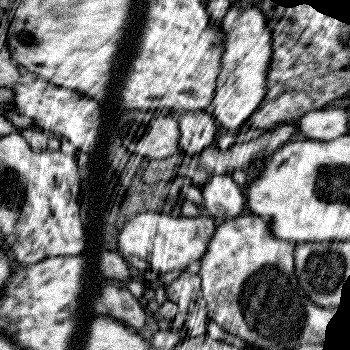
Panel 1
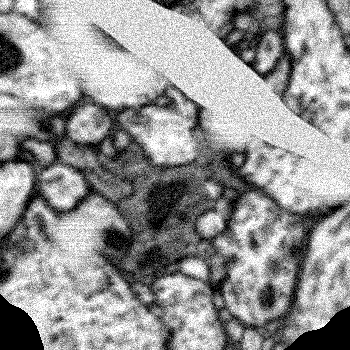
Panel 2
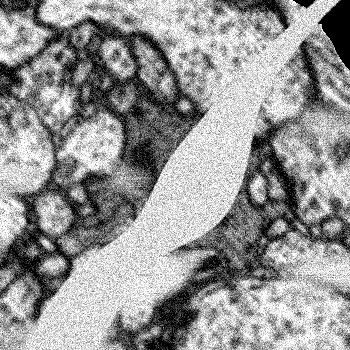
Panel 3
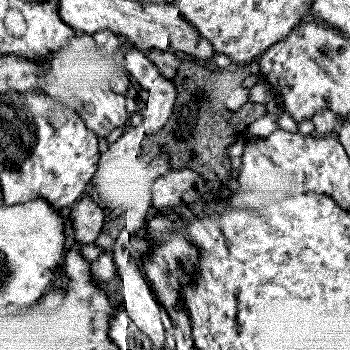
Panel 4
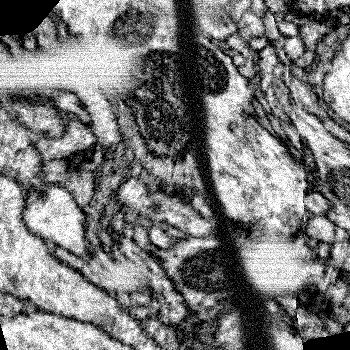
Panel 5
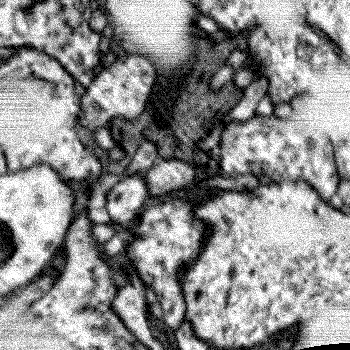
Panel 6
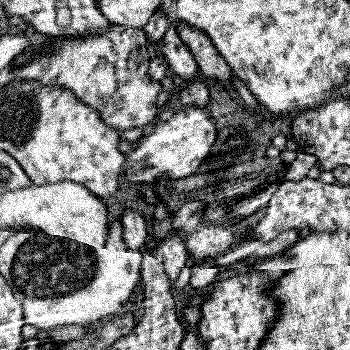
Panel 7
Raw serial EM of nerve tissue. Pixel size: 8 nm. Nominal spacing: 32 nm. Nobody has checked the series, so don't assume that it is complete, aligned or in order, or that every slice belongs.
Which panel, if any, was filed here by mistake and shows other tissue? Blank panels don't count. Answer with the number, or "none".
5

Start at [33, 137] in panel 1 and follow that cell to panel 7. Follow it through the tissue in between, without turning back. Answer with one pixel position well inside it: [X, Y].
[344, 173]

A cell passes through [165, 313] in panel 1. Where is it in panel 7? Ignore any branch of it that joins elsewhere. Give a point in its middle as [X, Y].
[157, 69]

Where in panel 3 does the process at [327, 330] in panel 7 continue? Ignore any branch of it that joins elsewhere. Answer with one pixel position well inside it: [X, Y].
[266, 348]

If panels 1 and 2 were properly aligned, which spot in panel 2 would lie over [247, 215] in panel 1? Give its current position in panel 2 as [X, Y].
[85, 94]

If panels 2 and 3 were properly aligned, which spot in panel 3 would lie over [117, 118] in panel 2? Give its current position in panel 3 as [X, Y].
[56, 186]

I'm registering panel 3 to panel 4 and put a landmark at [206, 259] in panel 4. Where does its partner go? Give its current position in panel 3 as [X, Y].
[207, 315]

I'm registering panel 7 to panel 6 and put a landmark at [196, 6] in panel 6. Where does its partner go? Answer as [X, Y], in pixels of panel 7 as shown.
[234, 73]

